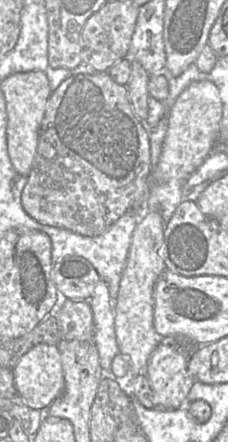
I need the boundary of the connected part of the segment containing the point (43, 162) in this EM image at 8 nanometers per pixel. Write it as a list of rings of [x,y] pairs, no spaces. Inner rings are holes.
[[[107,72],[70,76],[48,100],[32,168],[21,192],[23,209],[41,224],[88,237],[103,234],[129,210],[145,211],[152,172],[149,132],[133,111],[127,85],[116,83]]]

